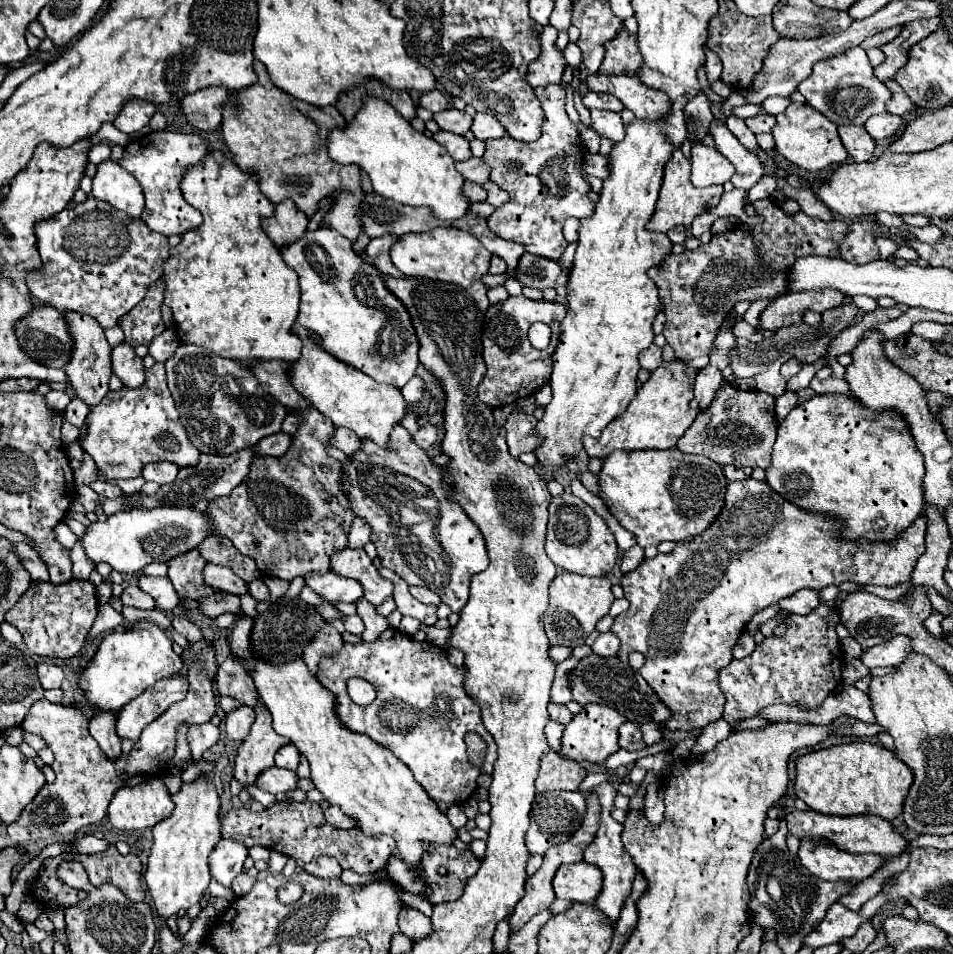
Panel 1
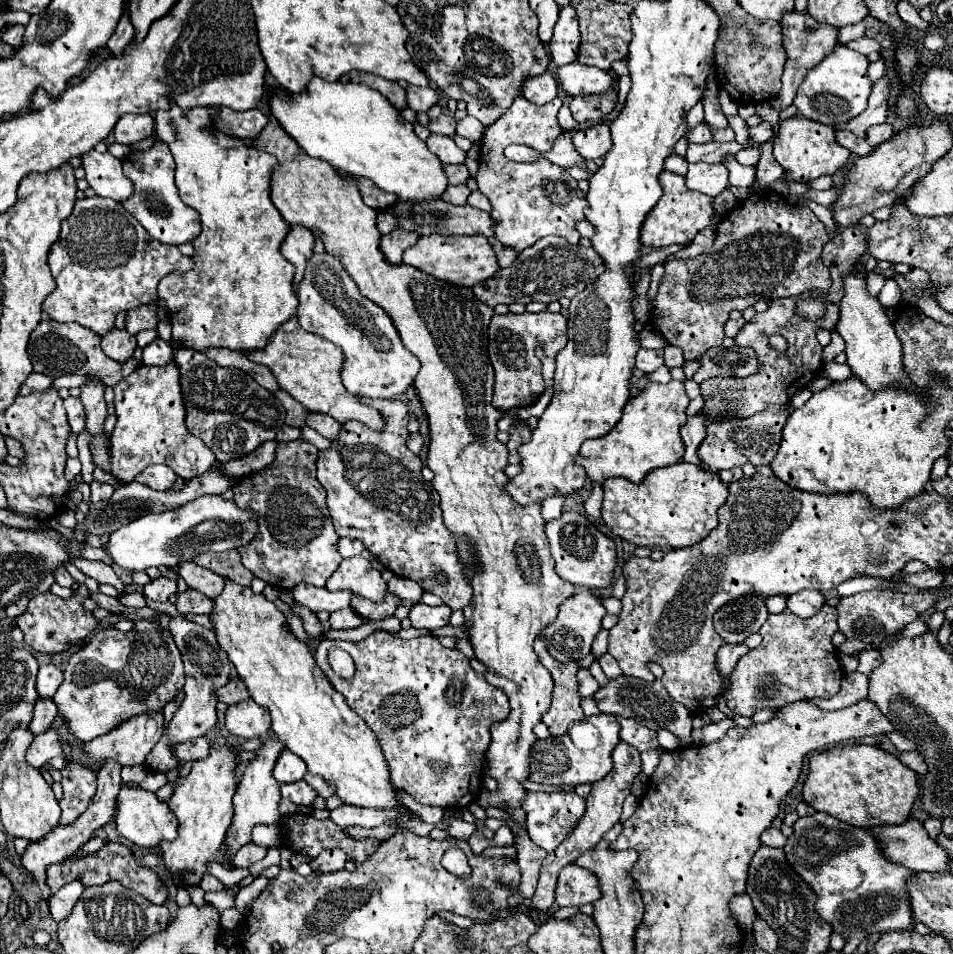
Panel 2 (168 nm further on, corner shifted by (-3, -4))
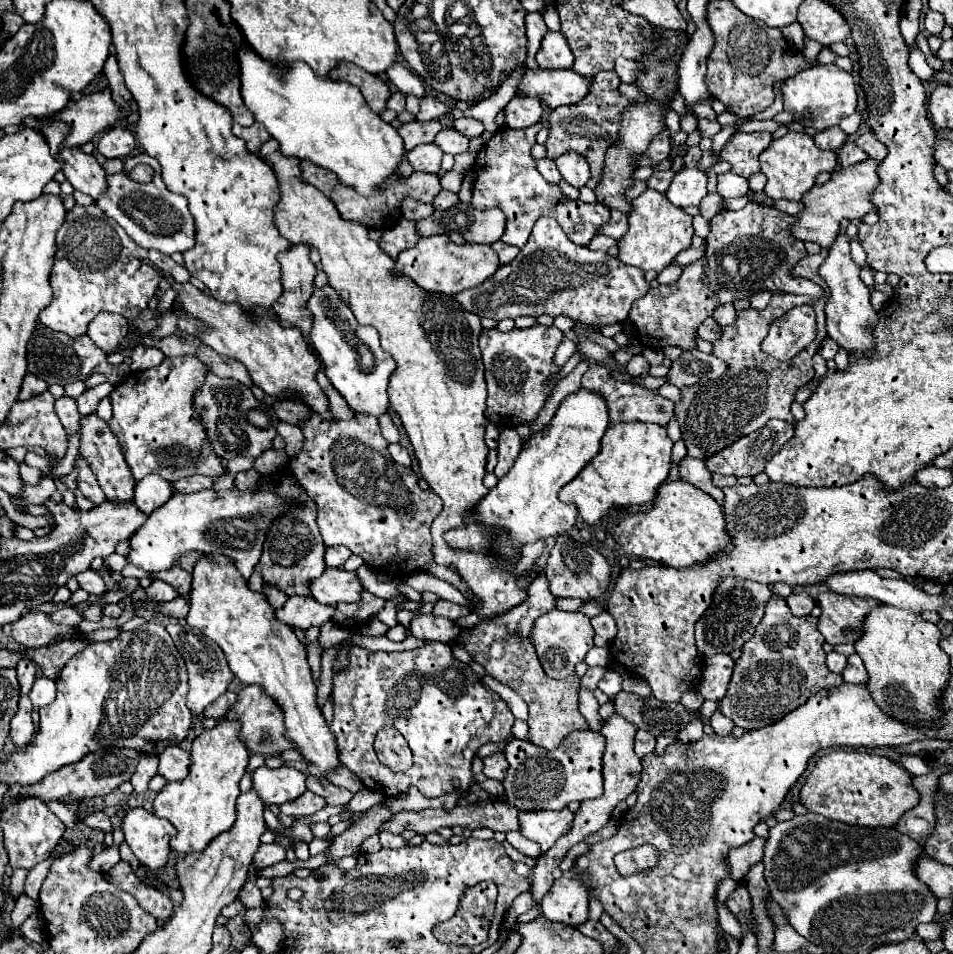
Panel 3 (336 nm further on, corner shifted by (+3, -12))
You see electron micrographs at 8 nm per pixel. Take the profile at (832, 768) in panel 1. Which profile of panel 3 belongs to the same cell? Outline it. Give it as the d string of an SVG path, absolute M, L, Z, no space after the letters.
M834 750L818 760L800 790L800 800L814 814L846 824L880 828L896 826L900 816L920 802L920 794L912 784L910 772L890 758L856 750Z

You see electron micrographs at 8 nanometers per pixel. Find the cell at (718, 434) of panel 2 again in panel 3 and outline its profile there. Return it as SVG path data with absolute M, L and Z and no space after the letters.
M770 420L764 428L760 428L758 432L744 436L742 440L736 440L730 448L724 448L722 452L718 452L718 456L712 456L710 460L706 460L706 466L710 468L710 472L718 472L724 476L756 476L764 470L766 462L794 436L794 426L786 424L782 420Z

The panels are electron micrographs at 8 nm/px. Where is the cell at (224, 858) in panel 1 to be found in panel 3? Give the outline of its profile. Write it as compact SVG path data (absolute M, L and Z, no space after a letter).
M278 842L260 844L258 852L254 854L254 866L256 868L266 868L266 866L272 866L272 864L282 862L282 860L286 860L286 848Z

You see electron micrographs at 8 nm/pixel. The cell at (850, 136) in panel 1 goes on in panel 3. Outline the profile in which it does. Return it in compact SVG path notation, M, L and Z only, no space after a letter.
M830 126L830 128L822 130L822 132L818 132L818 134L814 136L814 142L816 142L816 146L820 146L822 150L838 152L838 150L844 146L846 138L848 138L848 134L844 134L838 126Z

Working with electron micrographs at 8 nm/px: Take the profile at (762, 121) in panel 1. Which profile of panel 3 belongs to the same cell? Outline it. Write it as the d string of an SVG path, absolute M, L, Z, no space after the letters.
M736 132L724 144L720 160L726 160L734 174L748 178L750 174L760 172L758 156L766 146L770 146L770 142L772 132Z

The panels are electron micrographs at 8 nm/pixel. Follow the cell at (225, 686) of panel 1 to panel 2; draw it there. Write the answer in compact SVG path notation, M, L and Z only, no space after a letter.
M230 678L224 688L218 690L218 700L226 704L238 704L242 700L248 700L248 690L244 688L244 682L240 678Z

